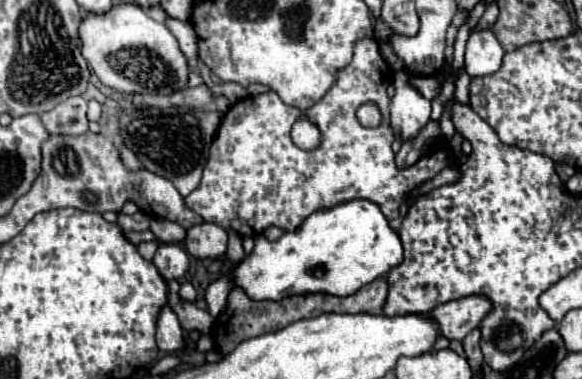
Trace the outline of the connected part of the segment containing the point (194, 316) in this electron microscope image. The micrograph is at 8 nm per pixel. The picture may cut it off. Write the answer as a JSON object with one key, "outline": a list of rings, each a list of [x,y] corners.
{"outline":[[[170,280],[168,282],[168,306],[174,310],[174,314],[180,320],[180,326],[190,332],[190,330],[200,330],[200,332],[208,332],[212,328],[212,316],[206,310],[196,308],[192,302],[186,302],[178,296],[178,280]]]}

